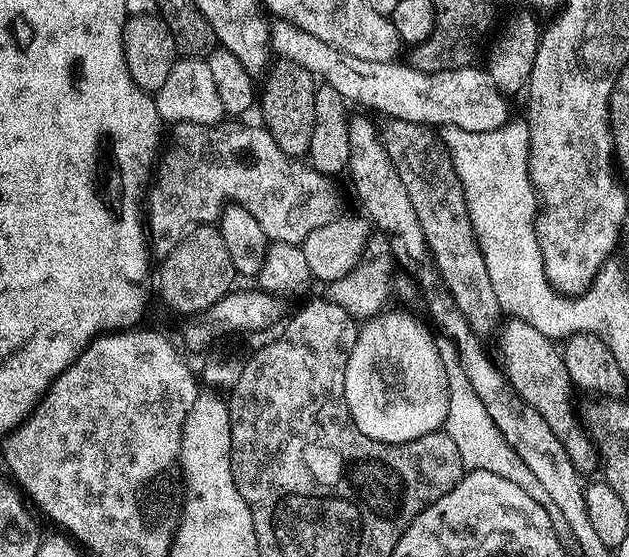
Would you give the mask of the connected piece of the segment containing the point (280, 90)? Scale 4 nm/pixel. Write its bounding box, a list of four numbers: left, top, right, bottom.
[261,61,316,157]

